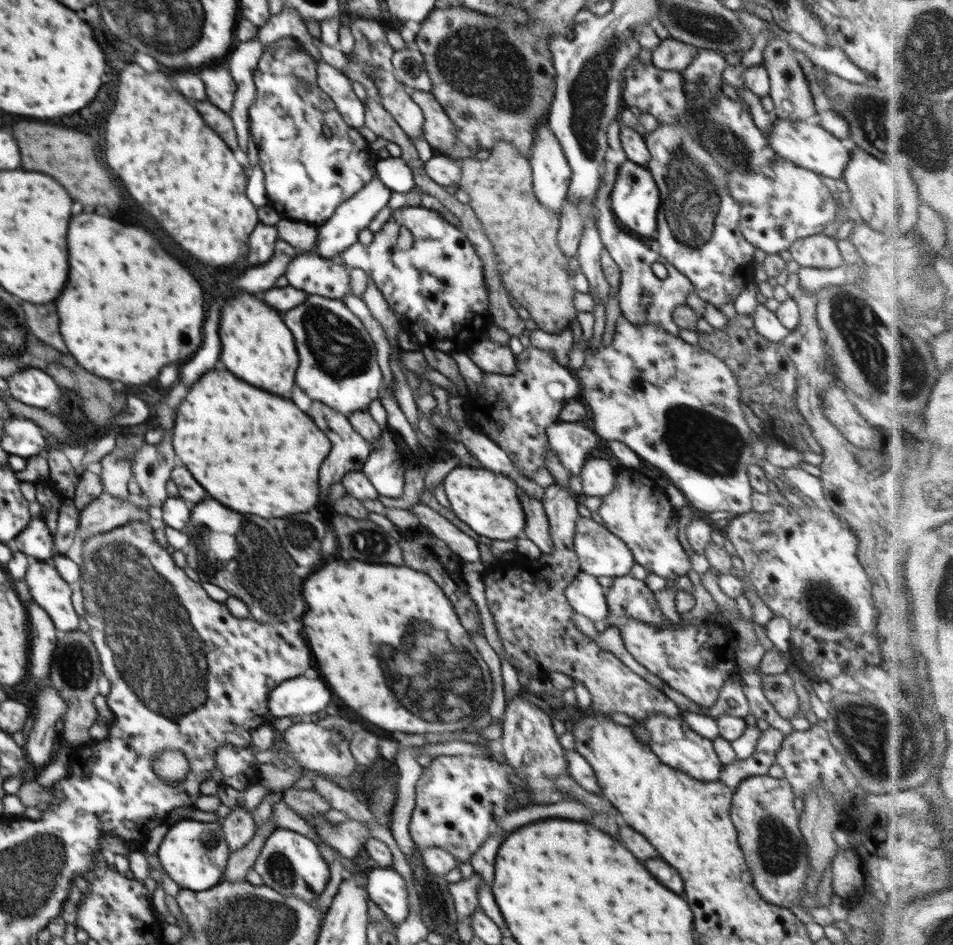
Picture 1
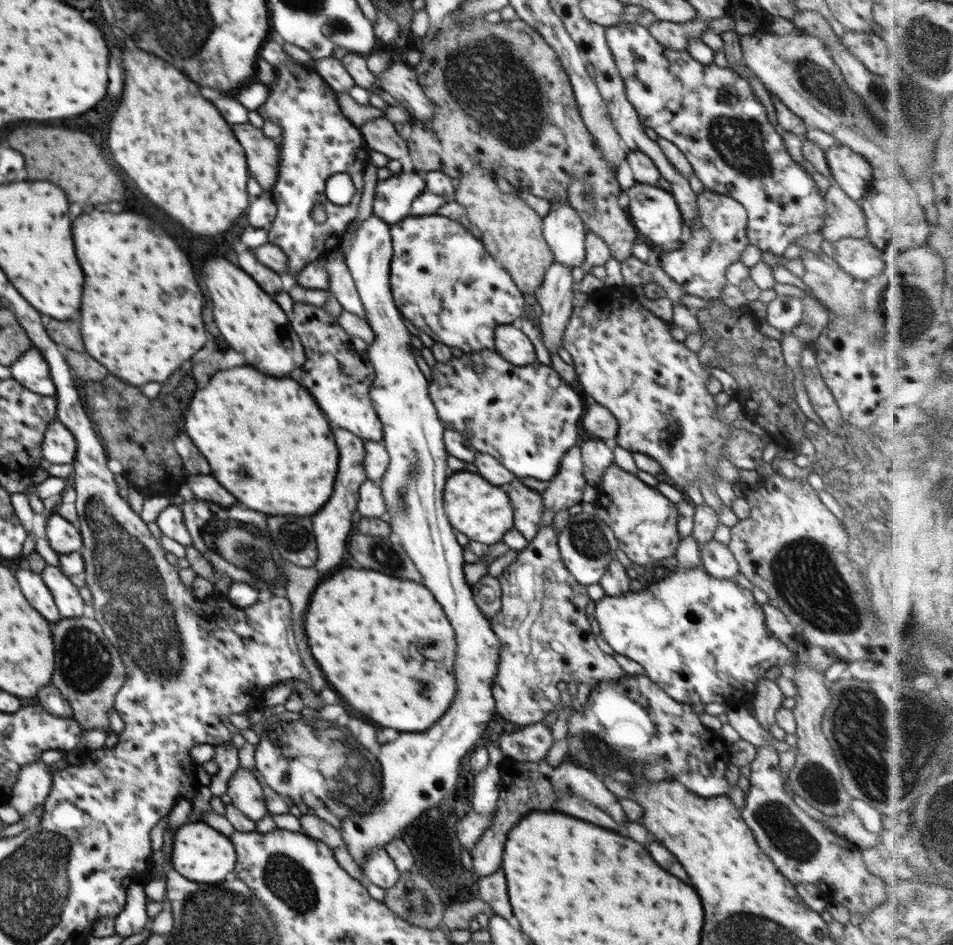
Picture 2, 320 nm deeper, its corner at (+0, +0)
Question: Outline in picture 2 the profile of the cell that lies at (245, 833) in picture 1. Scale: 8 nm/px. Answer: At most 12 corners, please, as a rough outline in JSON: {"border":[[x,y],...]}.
{"border":[[242,765],[227,794],[250,820],[269,815],[262,784]]}

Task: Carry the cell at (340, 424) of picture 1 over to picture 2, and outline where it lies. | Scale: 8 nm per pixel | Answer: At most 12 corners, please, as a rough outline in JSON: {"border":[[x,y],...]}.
{"border":[[332,424],[334,494],[312,516],[318,572],[342,564],[366,482],[359,436]]}

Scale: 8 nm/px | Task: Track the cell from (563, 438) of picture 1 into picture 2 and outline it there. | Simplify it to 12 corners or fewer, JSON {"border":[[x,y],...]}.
{"border":[[581,448],[568,449],[541,495],[556,513],[582,504]]}

